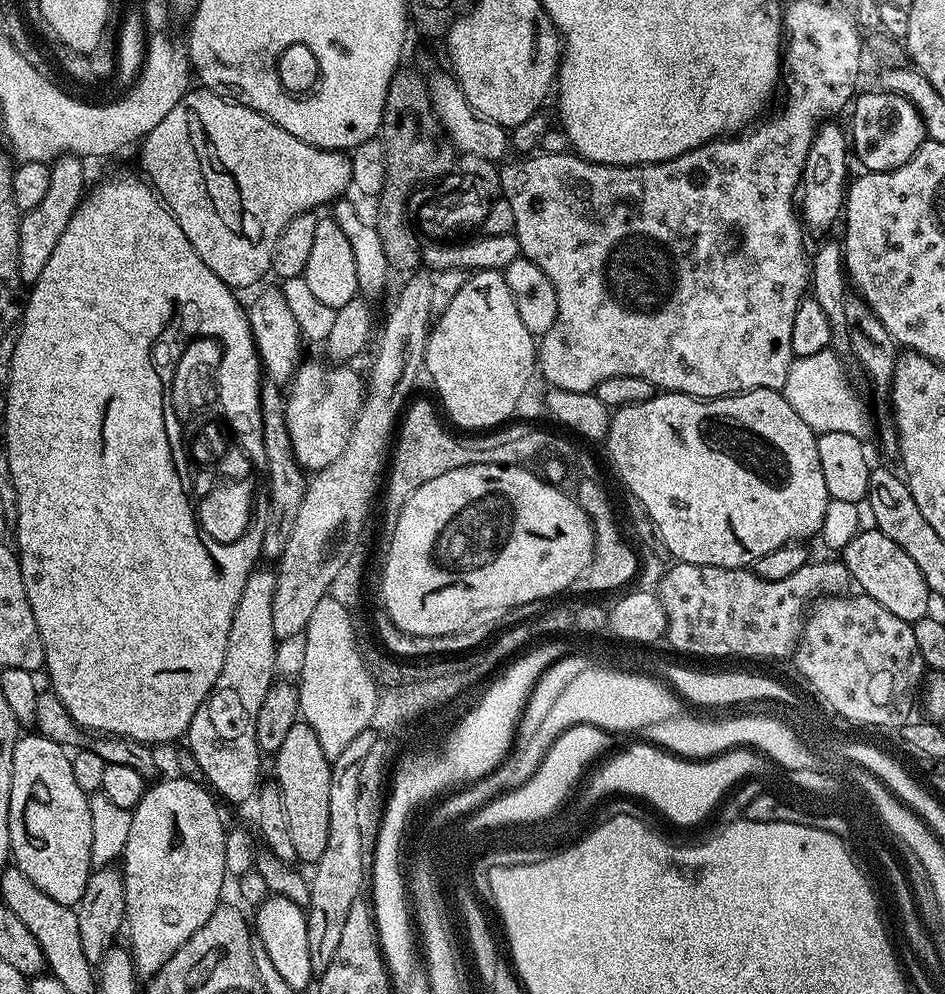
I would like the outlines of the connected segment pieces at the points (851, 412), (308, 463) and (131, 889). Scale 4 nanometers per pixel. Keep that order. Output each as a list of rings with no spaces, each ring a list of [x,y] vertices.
[[[829,350],[810,354],[809,356],[797,356],[790,366],[790,374],[786,374],[786,382],[783,386],[784,397],[794,406],[794,414],[806,422],[812,431],[819,434],[854,434],[854,438],[862,441],[873,435],[874,424],[870,419],[870,412],[864,409],[864,400],[856,393],[844,364],[836,356],[835,351]]]
[[[316,360],[301,363],[286,388],[285,422],[296,460],[305,470],[330,466],[342,454],[366,391],[361,373],[359,376],[352,366],[323,363]]]
[[[179,774],[173,776],[173,780],[157,779],[157,784],[153,788],[151,785],[131,809],[130,838],[126,838],[122,857],[126,944],[140,978],[155,976],[156,971],[204,925],[206,918],[214,914],[216,905],[221,903],[220,891],[226,880],[226,825],[216,805],[217,797],[199,779],[188,779]]]

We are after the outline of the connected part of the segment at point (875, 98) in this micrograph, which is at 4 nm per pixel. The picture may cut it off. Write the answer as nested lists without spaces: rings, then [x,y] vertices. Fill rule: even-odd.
[[[876,90],[861,91],[851,105],[850,148],[860,159],[864,172],[892,172],[901,168],[922,147],[926,139],[923,118],[911,102],[902,96]]]

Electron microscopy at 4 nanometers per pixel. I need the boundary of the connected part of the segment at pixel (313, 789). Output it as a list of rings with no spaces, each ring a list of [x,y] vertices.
[[[305,722],[290,726],[282,746],[274,754],[274,782],[282,790],[282,802],[286,806],[286,818],[290,838],[294,842],[296,860],[305,860],[308,866],[326,854],[326,842],[330,838],[330,782],[333,761],[323,753],[319,738]]]

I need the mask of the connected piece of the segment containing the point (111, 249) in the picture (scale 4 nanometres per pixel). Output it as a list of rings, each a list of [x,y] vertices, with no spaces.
[[[139,175],[136,176],[116,176],[113,180],[104,180],[96,189],[89,191],[79,206],[74,210],[62,238],[58,238],[58,246],[54,246],[54,254],[50,254],[50,262],[46,262],[46,270],[38,277],[35,284],[31,285],[29,294],[26,296],[26,303],[22,308],[22,323],[20,325],[20,337],[14,346],[14,358],[10,366],[10,378],[8,379],[8,390],[3,393],[4,400],[4,448],[3,451],[8,457],[8,473],[14,482],[16,491],[16,544],[15,551],[20,558],[20,569],[22,570],[22,582],[26,586],[26,598],[30,602],[30,610],[34,610],[34,622],[38,626],[38,634],[42,638],[44,647],[44,668],[48,676],[52,679],[50,688],[55,692],[62,706],[70,714],[70,718],[77,723],[80,728],[92,734],[107,734],[108,736],[125,736],[127,740],[137,740],[140,744],[157,746],[156,744],[168,744],[171,740],[176,740],[187,733],[190,722],[202,706],[202,702],[210,694],[218,674],[222,670],[222,662],[226,658],[226,642],[230,634],[230,622],[234,618],[234,610],[238,606],[238,598],[242,598],[242,586],[246,586],[246,578],[257,567],[261,559],[263,530],[256,530],[252,538],[232,538],[232,540],[218,540],[202,520],[202,510],[200,510],[200,498],[202,492],[198,490],[198,482],[208,482],[208,486],[218,484],[218,482],[263,482],[266,478],[236,478],[236,476],[210,476],[216,470],[222,470],[222,458],[214,452],[210,446],[210,436],[218,432],[230,432],[230,430],[263,430],[263,414],[260,410],[260,388],[262,383],[262,369],[260,367],[260,355],[256,352],[256,343],[250,330],[250,322],[245,305],[238,299],[237,293],[198,258],[194,246],[182,234],[182,226],[173,218],[172,213],[164,207],[159,196]]]

